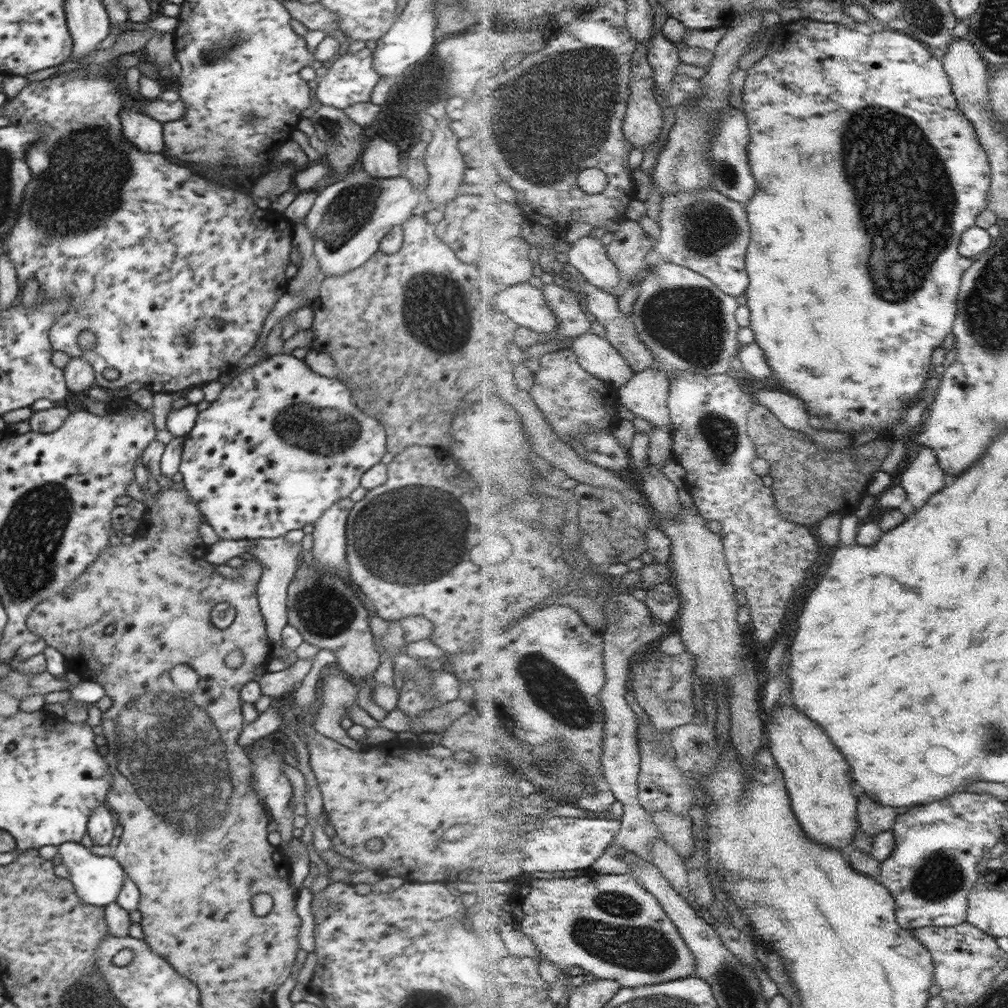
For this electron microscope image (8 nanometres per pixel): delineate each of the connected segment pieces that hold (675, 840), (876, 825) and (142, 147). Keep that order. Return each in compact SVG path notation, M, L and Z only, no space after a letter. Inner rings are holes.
M652 812L654 821L664 833L664 840L673 844L684 859L688 860L696 850L697 838L694 837L694 822L691 816L680 816L676 812Z
M862 796L859 815L862 830L877 837L882 832L893 830L898 822L898 810L894 806L882 806L870 796Z
M136 105L122 108L119 114L122 136L140 152L160 153L164 148L163 123L138 112Z

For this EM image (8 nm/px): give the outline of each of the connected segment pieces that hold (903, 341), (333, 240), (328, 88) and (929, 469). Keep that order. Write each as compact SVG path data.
M801 16L801 18L792 21L792 32L789 32L789 26L784 27L779 33L779 38L774 42L774 46L768 50L767 54L754 64L753 67L746 70L747 76L744 85L743 106L749 118L749 124L752 124L752 168L756 168L756 178L760 180L760 196L756 196L756 200L750 204L750 222L752 222L752 248L748 252L747 268L752 276L752 284L747 291L748 306L751 310L751 325L755 333L755 340L764 350L766 356L770 360L769 366L773 371L773 376L778 379L784 388L788 388L792 396L798 396L806 402L808 412L812 416L818 416L828 422L828 429L833 431L842 430L848 433L853 438L858 436L860 432L866 430L875 430L881 435L886 428L893 428L910 410L912 400L924 390L924 382L928 380L928 374L932 370L932 352L942 346L942 340L950 334L952 330L952 322L956 318L958 310L958 296L961 288L962 274L966 269L975 263L975 258L967 258L958 254L958 242L960 234L967 232L968 228L974 227L976 216L988 208L988 189L991 183L991 168L987 153L983 145L977 139L977 134L974 134L974 125L968 120L968 117L963 115L959 108L959 103L955 99L955 93L952 92L951 79L945 68L942 68L942 62L936 60L928 48L924 46L924 42L914 38L902 30L888 30L884 28L884 32L876 32L870 35L860 32L857 28L852 30L848 25L843 25L838 22L822 22L814 18Z
M360 160L356 162L354 169L344 179L322 190L316 195L314 204L306 214L308 229L314 236L314 253L321 272L327 278L342 276L360 266L363 266L377 251L384 235L392 230L399 230L404 221L412 215L412 210L420 202L427 201L427 184L414 186L405 175L396 178L372 178L361 168Z
M370 48L356 52L355 54L341 53L331 61L332 65L326 69L326 74L316 78L316 98L324 106L332 106L344 110L346 106L371 100L374 86L378 84L379 74L373 67L373 53Z
M922 447L921 452L911 463L910 467L903 473L901 485L908 490L908 501L914 508L920 510L924 508L924 503L931 498L932 495L936 495L938 490L942 491L944 486L944 470L939 466L939 458L936 456L934 450L928 447Z

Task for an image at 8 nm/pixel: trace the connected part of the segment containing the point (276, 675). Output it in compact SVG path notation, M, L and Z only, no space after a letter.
M313 658L298 659L293 666L289 666L278 672L266 672L258 681L260 683L261 693L266 696L276 697L284 695L292 687L297 687L310 672Z

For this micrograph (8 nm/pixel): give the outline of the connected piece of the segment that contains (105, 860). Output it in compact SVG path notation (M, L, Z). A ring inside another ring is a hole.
M76 842L59 845L58 855L62 859L61 863L67 867L70 873L69 879L74 883L76 893L84 903L104 907L116 902L118 892L122 890L124 880L127 878L120 861L111 856L95 856L91 853L90 848L85 848Z

